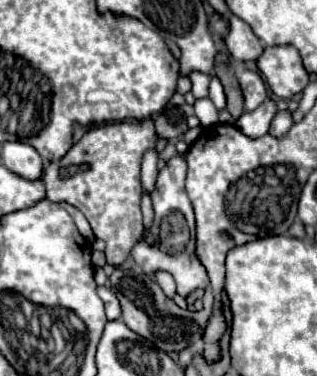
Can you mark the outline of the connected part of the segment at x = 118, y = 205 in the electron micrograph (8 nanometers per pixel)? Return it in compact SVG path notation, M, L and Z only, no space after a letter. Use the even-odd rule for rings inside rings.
M141 121L141 123L107 123L95 129L89 129L83 139L69 149L69 153L61 159L51 163L43 171L43 183L47 187L47 199L53 203L69 203L77 207L89 221L93 233L97 239L103 239L107 243L105 255L107 263L113 267L119 267L125 257L129 255L129 249L141 239L143 235L143 221L141 221L141 179L139 179L139 169L141 169L141 157L147 149L157 145L157 133L153 129L153 121Z

